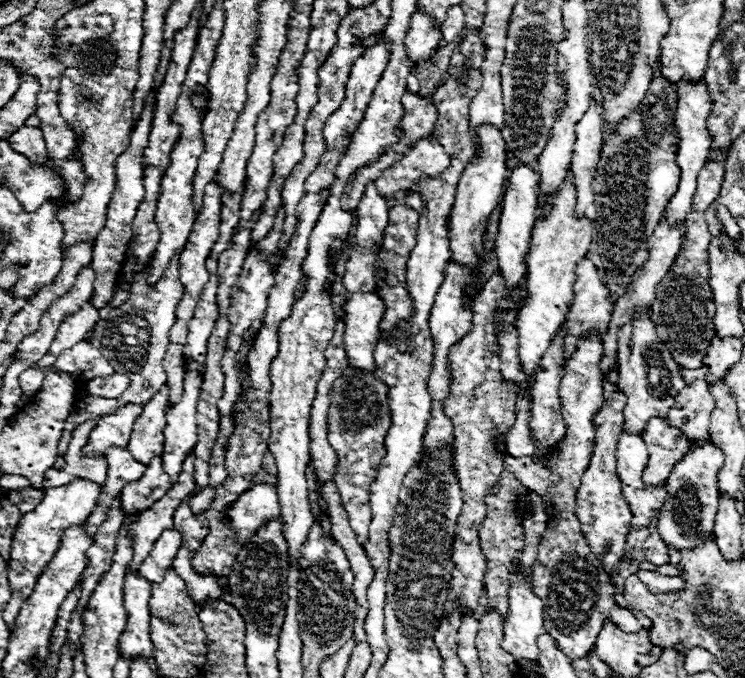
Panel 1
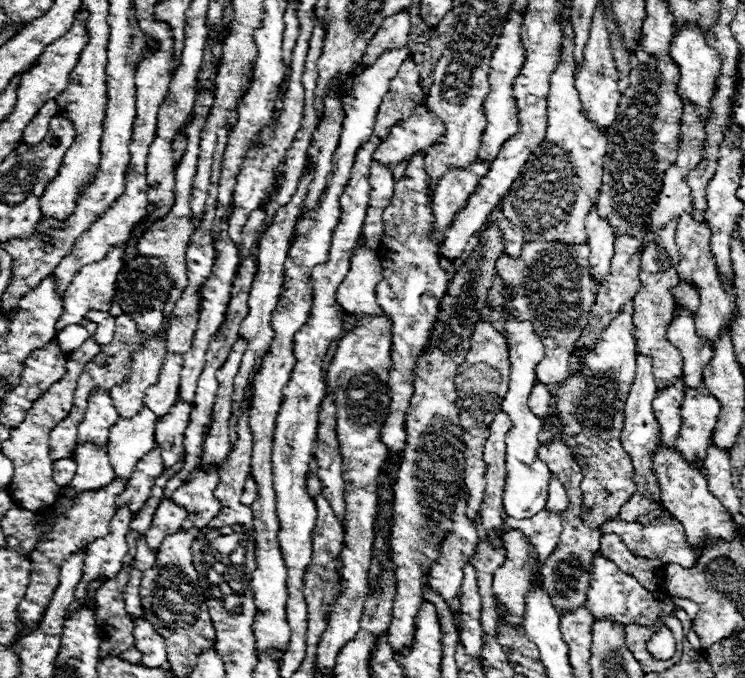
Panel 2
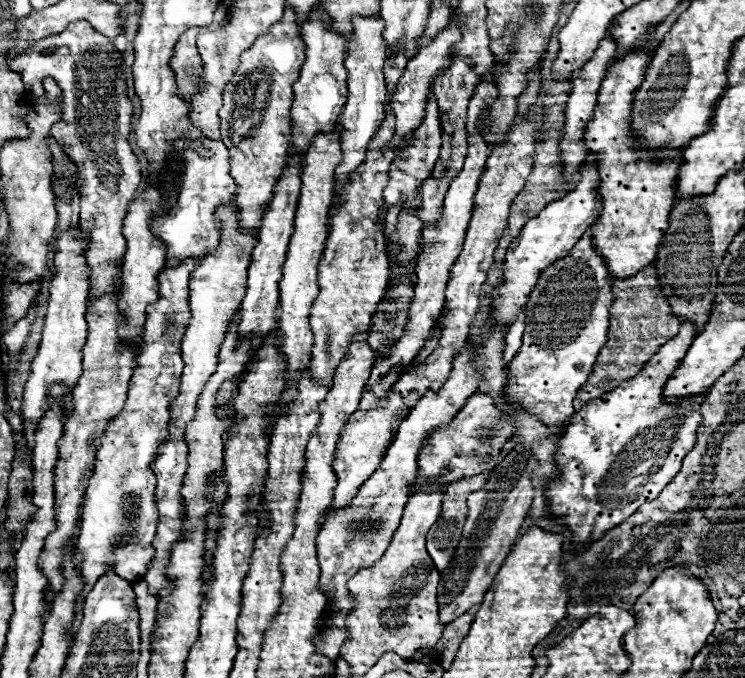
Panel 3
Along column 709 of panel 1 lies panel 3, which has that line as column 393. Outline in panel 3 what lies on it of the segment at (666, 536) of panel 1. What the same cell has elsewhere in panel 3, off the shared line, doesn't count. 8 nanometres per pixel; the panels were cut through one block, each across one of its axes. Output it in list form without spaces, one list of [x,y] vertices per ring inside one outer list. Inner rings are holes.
[[[468,338],[460,354],[454,356],[454,368],[450,372],[450,378],[438,388],[428,390],[418,400],[418,404],[408,412],[408,416],[400,422],[396,438],[392,446],[388,448],[384,460],[380,462],[378,470],[360,486],[358,494],[350,500],[346,508],[334,510],[328,514],[326,522],[322,524],[322,530],[318,534],[318,560],[320,560],[320,590],[332,598],[332,602],[338,606],[338,612],[334,612],[326,622],[320,640],[316,642],[316,648],[320,654],[338,658],[340,648],[344,642],[348,642],[348,630],[346,618],[350,608],[354,608],[354,598],[350,596],[346,582],[366,566],[372,566],[380,556],[388,550],[388,544],[400,524],[404,504],[410,494],[410,486],[414,484],[418,476],[418,454],[428,444],[428,436],[444,424],[450,424],[450,420],[460,412],[460,408],[466,404],[466,400],[476,392],[478,384],[482,382],[482,372],[476,370],[474,360],[478,358],[478,350],[482,348],[482,340]]]

